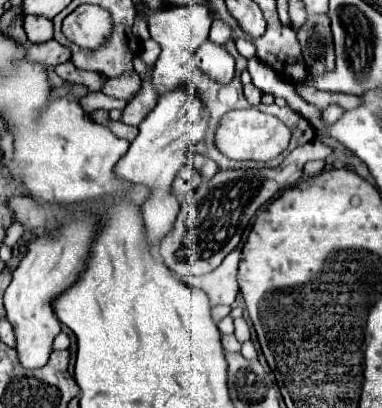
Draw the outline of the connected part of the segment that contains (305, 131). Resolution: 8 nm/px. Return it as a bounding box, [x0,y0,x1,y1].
[281,119,315,153]

